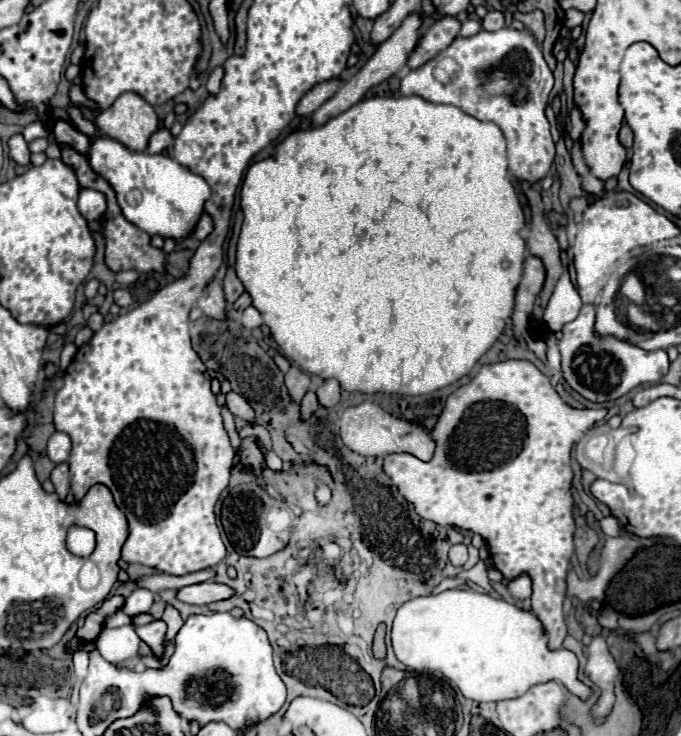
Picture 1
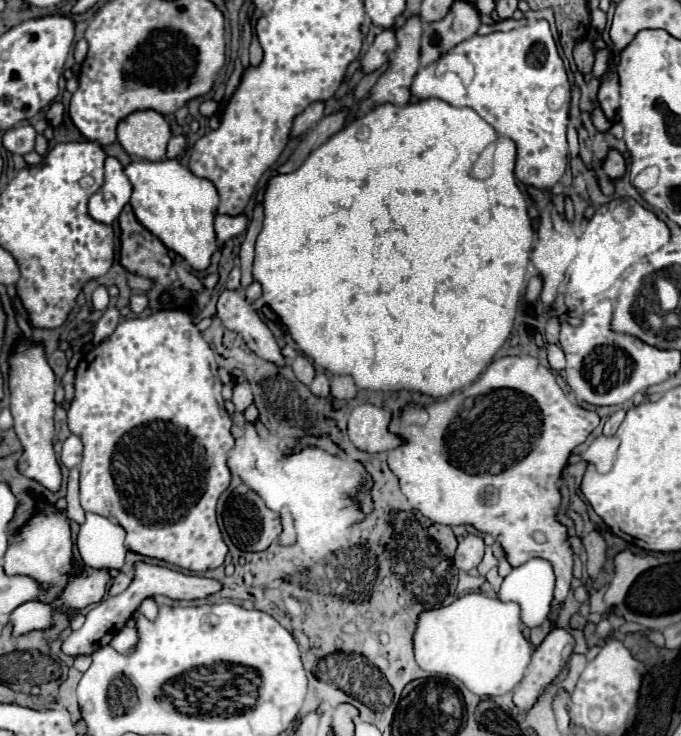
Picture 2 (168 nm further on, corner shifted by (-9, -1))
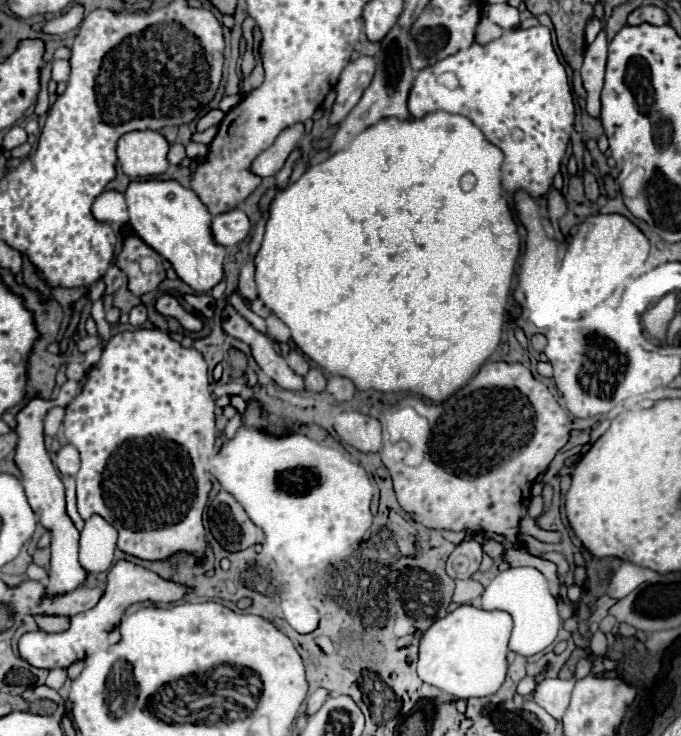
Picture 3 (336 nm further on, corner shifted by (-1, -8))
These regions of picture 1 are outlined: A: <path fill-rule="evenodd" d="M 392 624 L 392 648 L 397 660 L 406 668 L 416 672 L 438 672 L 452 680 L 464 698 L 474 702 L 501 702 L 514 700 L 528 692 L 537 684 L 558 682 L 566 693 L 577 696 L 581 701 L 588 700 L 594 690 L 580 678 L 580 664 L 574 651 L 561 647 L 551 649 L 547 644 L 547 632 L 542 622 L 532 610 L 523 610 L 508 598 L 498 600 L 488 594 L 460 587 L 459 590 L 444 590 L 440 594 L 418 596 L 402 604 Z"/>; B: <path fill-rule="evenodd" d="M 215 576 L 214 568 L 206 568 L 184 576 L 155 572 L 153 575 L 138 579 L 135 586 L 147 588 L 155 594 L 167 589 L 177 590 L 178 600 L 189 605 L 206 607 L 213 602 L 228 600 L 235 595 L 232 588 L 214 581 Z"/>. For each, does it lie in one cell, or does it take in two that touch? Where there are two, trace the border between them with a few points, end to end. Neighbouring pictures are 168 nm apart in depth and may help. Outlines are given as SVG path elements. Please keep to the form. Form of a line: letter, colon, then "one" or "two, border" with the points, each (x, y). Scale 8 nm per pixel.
A: one
B: two, border (213, 580), (186, 585), (177, 590)

